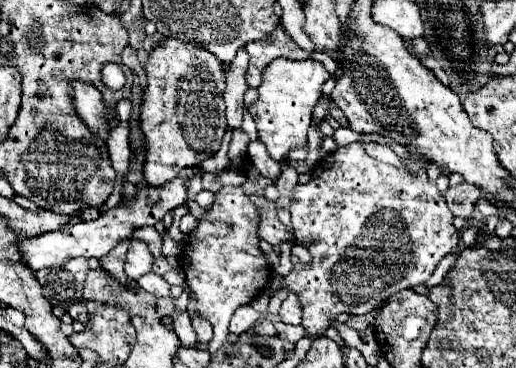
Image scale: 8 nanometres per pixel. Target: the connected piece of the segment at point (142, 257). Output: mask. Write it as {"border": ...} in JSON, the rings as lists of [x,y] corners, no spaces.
{"border":[[[131,241],[131,247],[127,251],[127,259],[125,259],[125,273],[131,279],[139,279],[141,275],[149,273],[153,269],[153,255],[149,255],[149,249],[145,247],[145,243],[141,241]]]}

